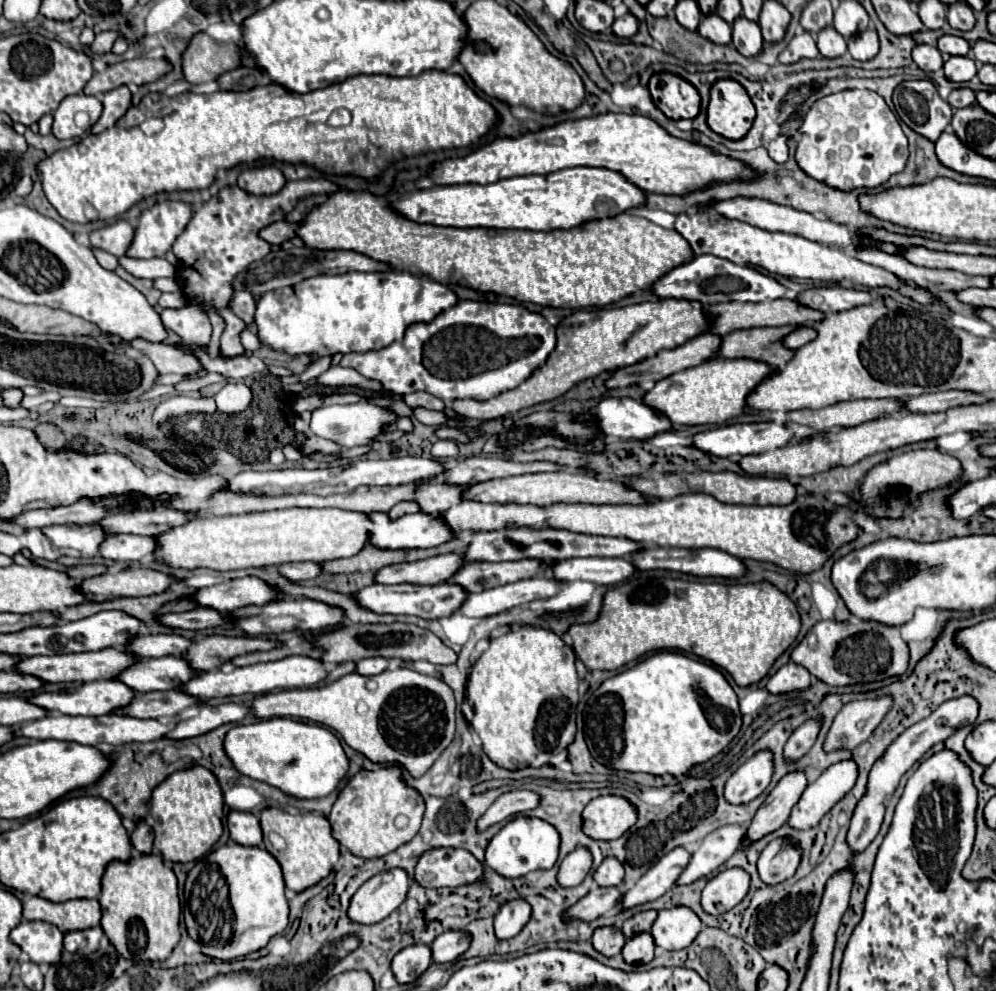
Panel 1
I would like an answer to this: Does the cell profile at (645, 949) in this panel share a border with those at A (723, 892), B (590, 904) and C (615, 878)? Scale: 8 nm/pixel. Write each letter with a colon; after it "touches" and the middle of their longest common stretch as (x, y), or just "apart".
A: apart
B: apart
C: apart

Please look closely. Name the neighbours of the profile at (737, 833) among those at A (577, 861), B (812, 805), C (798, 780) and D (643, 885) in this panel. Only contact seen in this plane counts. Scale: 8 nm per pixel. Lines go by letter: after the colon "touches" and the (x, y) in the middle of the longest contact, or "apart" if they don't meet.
A: apart
B: apart
C: touches (744, 836)
D: touches (683, 869)

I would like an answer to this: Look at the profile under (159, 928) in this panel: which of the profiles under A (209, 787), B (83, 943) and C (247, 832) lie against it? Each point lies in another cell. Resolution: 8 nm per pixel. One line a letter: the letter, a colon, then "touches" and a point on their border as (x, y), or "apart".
A: touches (161, 857)
B: touches (102, 930)
C: apart

